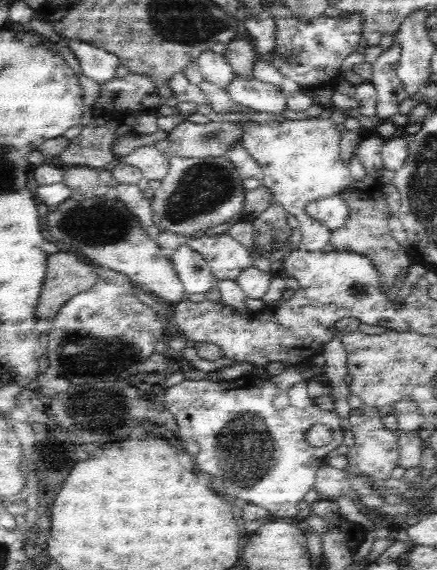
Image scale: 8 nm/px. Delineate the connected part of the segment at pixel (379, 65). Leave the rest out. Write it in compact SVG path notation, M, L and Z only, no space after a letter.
M394 38L393 44L385 49L379 55L379 58L375 59L375 62L372 62L373 74L371 83L376 90L376 116L374 120L376 120L379 124L383 122L392 122L392 116L395 116L395 114L398 113L399 104L408 97L404 84L397 76L395 70L393 70L393 67L391 67L395 64L395 62L398 62L399 57L401 56L401 51L401 46L396 43L396 38Z

